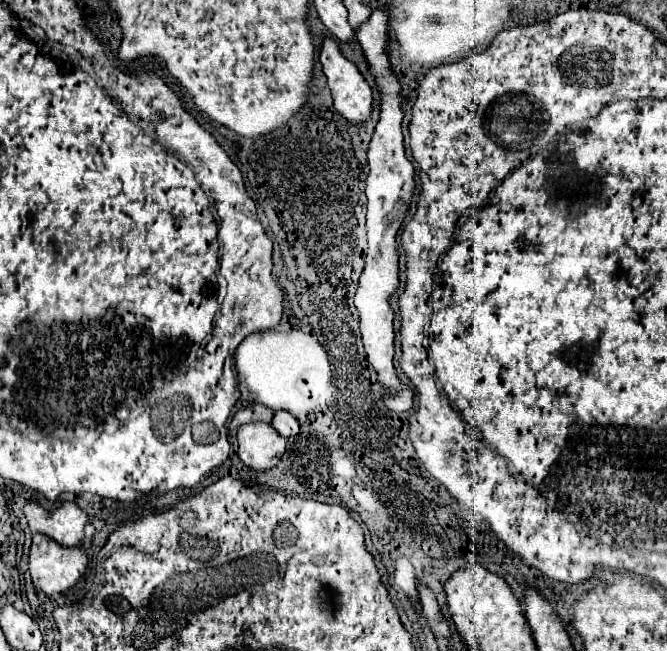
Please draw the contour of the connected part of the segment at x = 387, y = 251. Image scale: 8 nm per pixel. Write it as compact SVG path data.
M384 8L372 10L368 22L356 28L356 40L364 50L364 58L370 66L370 74L376 80L380 92L380 120L374 128L374 136L368 150L368 166L370 174L366 180L366 198L368 198L368 256L366 268L360 276L360 284L354 296L354 304L360 312L360 332L362 342L368 354L368 362L378 374L378 382L384 390L392 392L384 404L394 412L406 412L414 404L414 392L402 384L394 370L394 310L390 306L390 296L400 286L398 278L398 248L396 248L396 234L404 222L404 216L410 208L410 200L414 196L414 166L404 156L404 136L402 136L402 100L400 100L400 80L392 70L388 60L388 12Z

